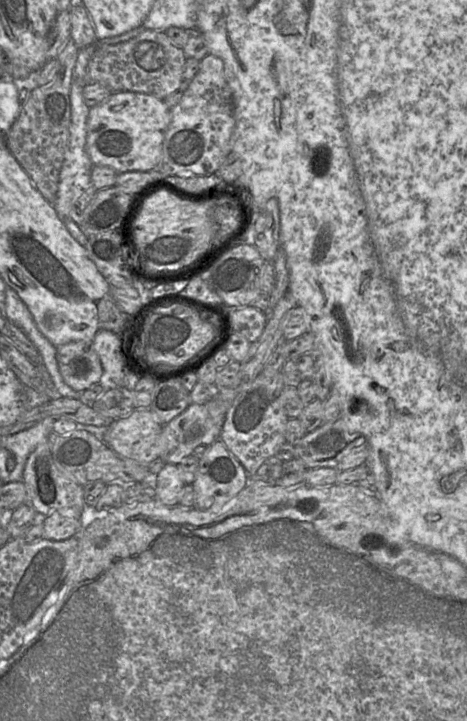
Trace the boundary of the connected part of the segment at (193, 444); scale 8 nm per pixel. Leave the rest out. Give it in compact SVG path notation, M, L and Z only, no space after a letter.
M191 403L180 415L163 425L159 460L178 464L192 455L199 445L209 446L220 439L221 430L222 425L210 416L207 403Z

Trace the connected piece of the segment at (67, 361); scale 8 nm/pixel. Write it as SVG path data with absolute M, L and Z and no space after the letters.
M70 341L56 347L56 358L64 382L81 393L97 384L103 374L92 341Z

